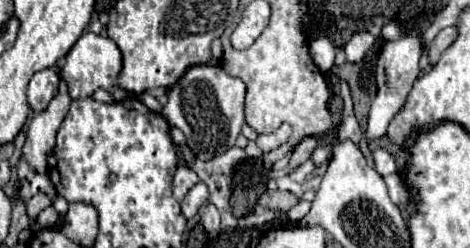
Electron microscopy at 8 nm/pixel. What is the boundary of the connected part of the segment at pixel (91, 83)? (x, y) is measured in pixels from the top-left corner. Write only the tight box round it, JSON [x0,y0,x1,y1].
[61,31,135,101]

